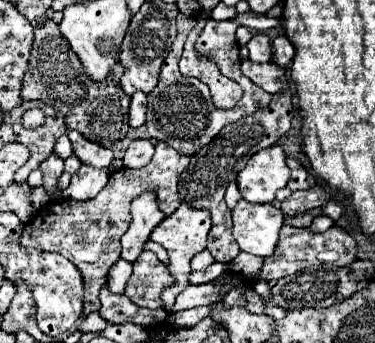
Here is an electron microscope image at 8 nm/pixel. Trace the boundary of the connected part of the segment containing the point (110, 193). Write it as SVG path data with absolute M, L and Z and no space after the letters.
M159 141L155 145L155 155L149 165L141 169L119 169L111 173L109 183L101 189L101 193L89 201L73 201L73 199L61 199L61 201L51 201L43 209L39 209L37 217L25 225L21 245L25 247L35 247L51 253L59 253L73 261L77 269L83 275L85 283L85 311L83 317L89 315L91 307L93 311L99 309L99 289L101 285L107 283L107 273L111 265L119 259L121 253L121 243L119 239L129 227L131 213L129 205L131 201L145 189L157 189L159 195L167 197L167 207L161 207L165 215L171 215L179 205L181 199L177 195L179 187L179 177L189 165L189 157L177 153L173 147L167 143Z

